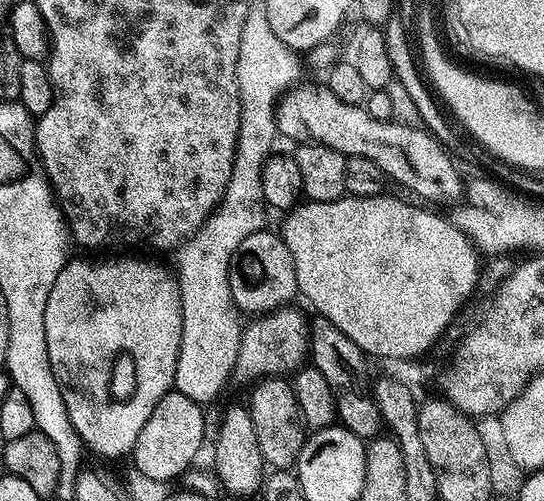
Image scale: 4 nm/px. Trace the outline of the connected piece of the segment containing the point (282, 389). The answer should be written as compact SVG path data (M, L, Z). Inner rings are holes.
M267 377L252 386L247 408L251 423L255 423L255 439L259 439L259 451L270 470L292 470L307 436L307 426L301 420L301 408L292 384L280 377Z

